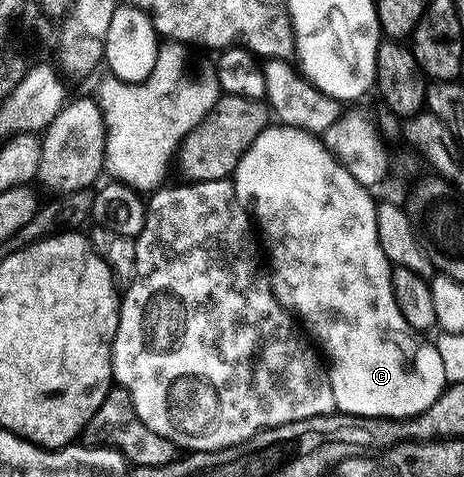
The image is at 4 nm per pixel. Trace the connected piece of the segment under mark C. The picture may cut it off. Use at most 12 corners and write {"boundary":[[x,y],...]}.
{"boundary":[[269,126],[233,182],[335,411],[404,420],[448,386],[397,309],[377,199]]}

